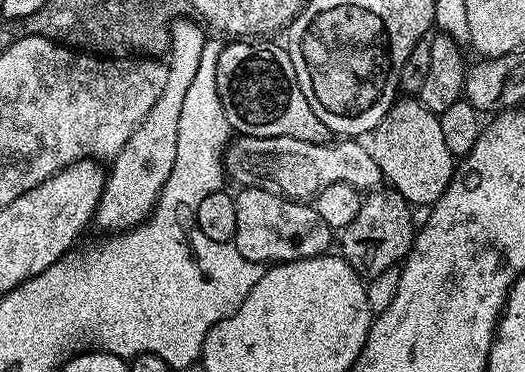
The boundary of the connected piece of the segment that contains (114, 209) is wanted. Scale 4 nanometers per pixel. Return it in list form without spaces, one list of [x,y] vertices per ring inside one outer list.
[[[189,19],[172,20],[169,29],[169,49],[167,62],[169,76],[167,85],[163,85],[163,93],[143,121],[127,137],[123,149],[114,155],[107,167],[105,188],[97,206],[95,223],[105,233],[120,233],[144,223],[153,213],[153,206],[163,185],[171,177],[171,169],[175,169],[175,145],[179,141],[179,112],[183,109],[183,97],[187,95],[187,85],[191,85],[191,77],[195,77],[195,69],[199,67],[199,57],[203,57],[203,49],[207,38],[200,22]]]

